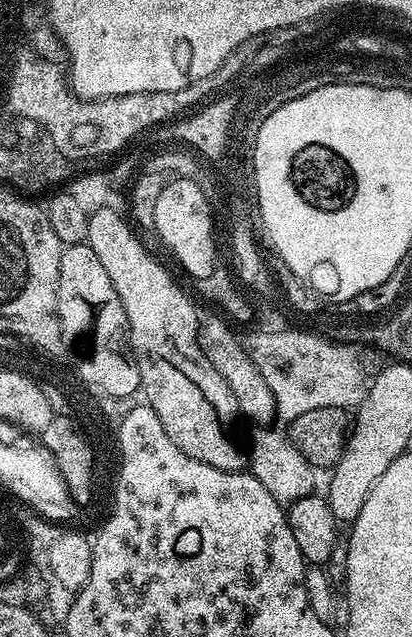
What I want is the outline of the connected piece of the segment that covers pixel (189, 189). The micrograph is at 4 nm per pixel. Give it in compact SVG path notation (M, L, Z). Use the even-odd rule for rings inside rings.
M173 177L155 201L153 231L169 246L169 251L181 262L186 276L205 275L210 269L213 252L209 240L209 218L205 201L197 190L197 182Z

